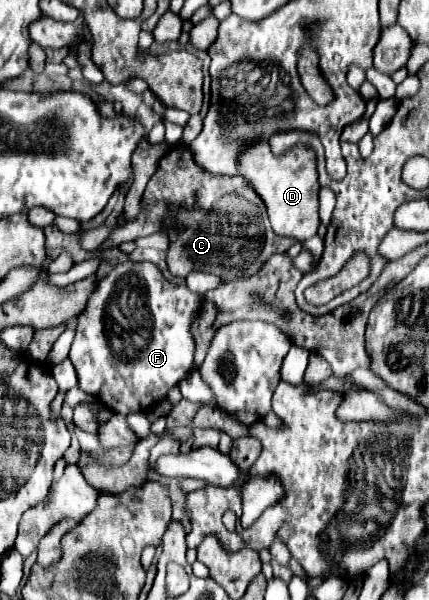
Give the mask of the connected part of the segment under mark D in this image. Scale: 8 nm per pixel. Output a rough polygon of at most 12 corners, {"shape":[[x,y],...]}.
{"shape":[[265,140],[241,158],[277,236],[319,228],[315,154],[271,154]]}

